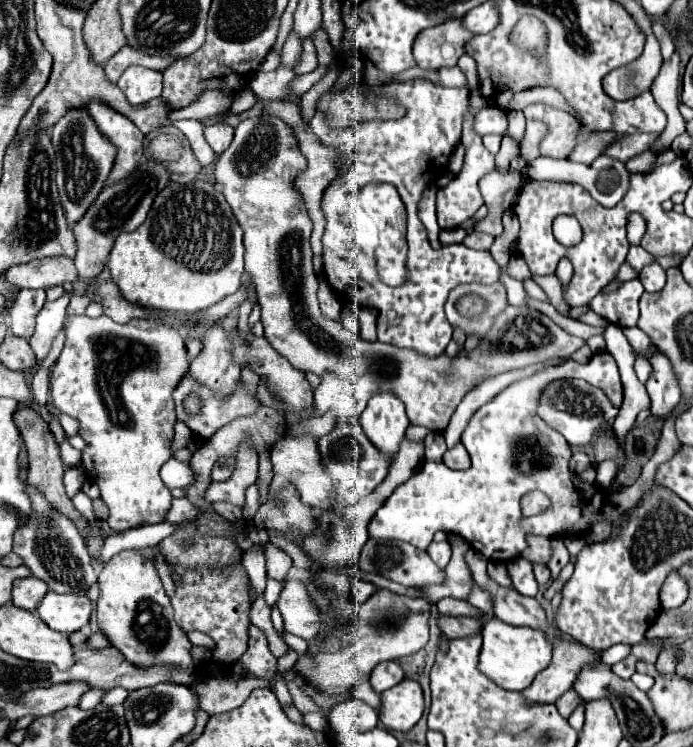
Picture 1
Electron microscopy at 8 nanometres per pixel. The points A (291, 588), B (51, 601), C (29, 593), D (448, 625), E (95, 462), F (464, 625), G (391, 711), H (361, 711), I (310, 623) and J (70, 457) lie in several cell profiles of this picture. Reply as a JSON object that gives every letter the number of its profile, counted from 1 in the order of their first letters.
{"A":1,"B":2,"C":3,"D":4,"E":5,"F":4,"G":6,"H":7,"I":1,"J":8}

